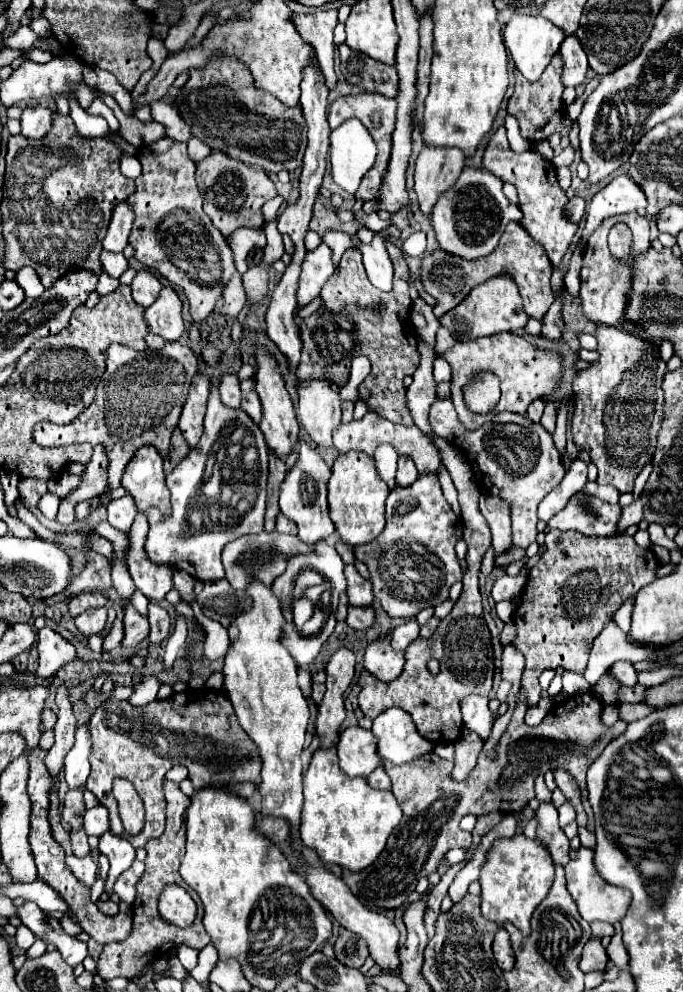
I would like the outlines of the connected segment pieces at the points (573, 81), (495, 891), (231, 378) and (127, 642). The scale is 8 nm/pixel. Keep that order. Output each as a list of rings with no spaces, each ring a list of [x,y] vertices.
[[[574,35],[566,37],[564,43],[560,45],[560,55],[564,59],[562,67],[562,85],[564,87],[578,87],[586,83],[586,73],[588,73],[588,59]]]
[[[522,833],[496,839],[486,851],[486,861],[480,869],[478,881],[482,887],[482,915],[500,927],[504,923],[512,923],[514,927],[518,927],[518,931],[522,931],[522,935],[530,935],[532,913],[536,911],[538,903],[546,899],[554,883],[554,861],[548,845],[538,837],[528,839]]]
[[[224,375],[222,385],[220,385],[220,397],[224,399],[224,405],[236,409],[240,407],[240,387],[238,387],[238,377],[236,375]]]
[[[128,605],[126,611],[124,611],[124,641],[122,641],[122,647],[136,647],[140,645],[146,637],[148,637],[148,619],[144,615],[140,615],[134,605]]]

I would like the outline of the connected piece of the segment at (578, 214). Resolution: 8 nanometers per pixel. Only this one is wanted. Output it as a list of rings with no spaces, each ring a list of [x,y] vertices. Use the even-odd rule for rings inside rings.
[[[580,197],[570,199],[566,205],[566,217],[572,219],[572,223],[580,223],[580,219],[584,217],[584,207],[586,207],[584,199],[580,199]]]

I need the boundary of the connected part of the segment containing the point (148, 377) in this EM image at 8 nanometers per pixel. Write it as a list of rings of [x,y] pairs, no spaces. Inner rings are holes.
[[[168,341],[160,351],[134,351],[114,343],[106,353],[108,365],[102,383],[98,383],[96,401],[68,425],[38,423],[34,427],[34,441],[38,445],[72,445],[84,441],[92,445],[102,443],[108,449],[108,491],[112,491],[120,487],[124,467],[142,445],[154,445],[162,457],[168,455],[172,431],[178,425],[192,377],[198,373],[198,355],[182,341]]]

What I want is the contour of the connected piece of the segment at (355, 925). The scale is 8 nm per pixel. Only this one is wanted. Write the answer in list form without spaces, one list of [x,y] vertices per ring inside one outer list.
[[[306,863],[304,875],[306,875],[306,883],[308,883],[312,895],[324,905],[324,909],[328,909],[328,913],[330,913],[344,929],[352,931],[354,935],[358,935],[360,939],[366,941],[368,953],[370,953],[370,957],[374,959],[374,963],[378,965],[378,969],[380,969],[380,971],[398,973],[400,967],[402,967],[402,961],[400,961],[400,953],[398,953],[398,929],[396,929],[396,925],[394,925],[386,915],[366,909],[366,907],[350,893],[348,885],[346,885],[340,877],[334,877],[328,869],[324,869],[322,863]]]

